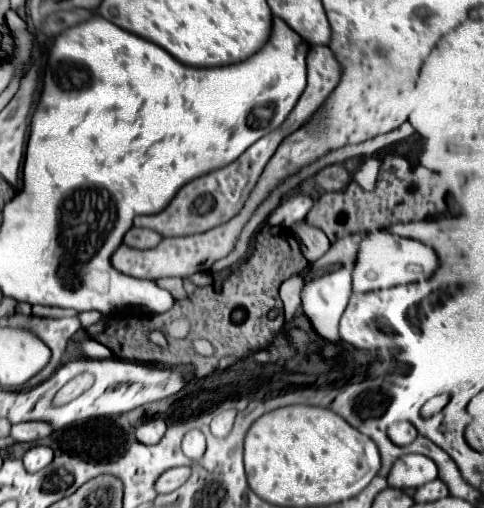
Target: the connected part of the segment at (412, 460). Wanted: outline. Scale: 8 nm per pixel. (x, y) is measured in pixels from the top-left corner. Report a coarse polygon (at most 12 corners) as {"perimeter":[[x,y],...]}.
{"perimeter":[[422,454],[398,458],[388,474],[392,488],[418,488],[438,478]]}

